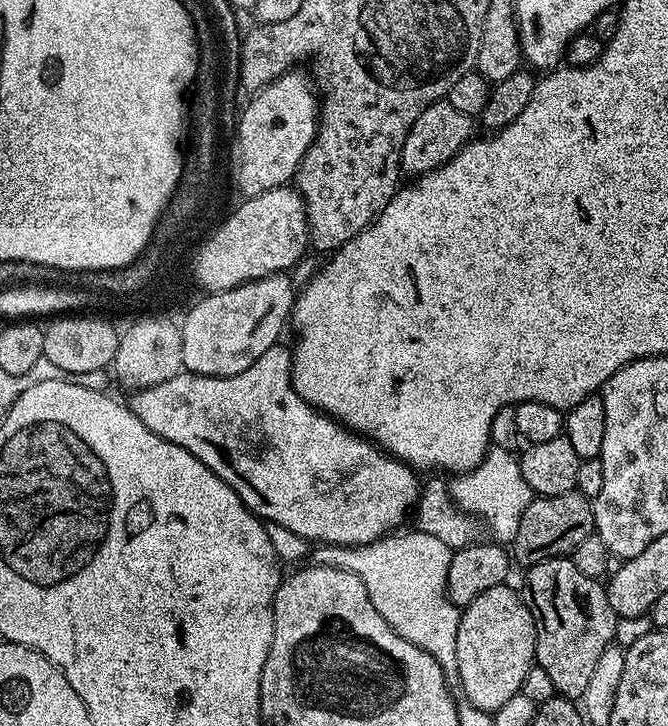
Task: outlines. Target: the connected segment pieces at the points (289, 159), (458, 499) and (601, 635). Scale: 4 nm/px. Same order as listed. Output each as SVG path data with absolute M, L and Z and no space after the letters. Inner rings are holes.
M293 70L290 72L284 72L282 75L276 79L271 80L265 88L261 88L259 92L255 93L251 97L252 101L248 105L243 105L242 111L238 116L238 123L235 125L234 131L234 141L236 140L236 145L232 148L232 180L236 183L236 188L243 194L245 197L249 196L261 196L266 190L274 190L275 188L283 188L295 177L296 171L300 168L300 163L302 158L306 154L306 150L310 150L312 145L312 139L316 137L316 129L318 127L318 96L312 93L312 84L313 81L310 79L308 81L308 76L301 70Z
M491 445L479 466L473 471L455 475L447 488L440 478L428 478L423 481L420 496L416 500L414 520L415 531L430 534L446 542L453 550L460 548L460 512L484 520L495 541L499 544L511 545L517 537L519 523L526 506L534 499L534 494L522 476L519 459L511 452ZM448 490L452 500L448 497Z
M555 556L531 565L528 572L527 599L534 609L536 618L536 663L546 670L550 682L554 682L557 693L565 698L582 698L586 686L593 677L594 666L598 658L615 641L615 626L618 617L607 601L605 585L600 580L586 578L579 572L570 558Z

